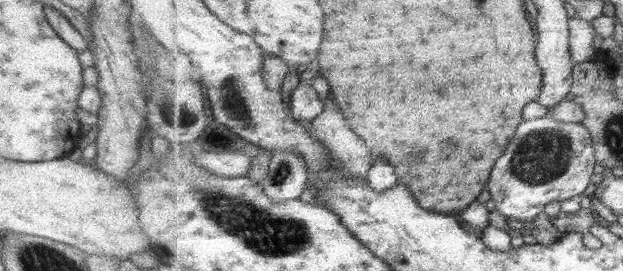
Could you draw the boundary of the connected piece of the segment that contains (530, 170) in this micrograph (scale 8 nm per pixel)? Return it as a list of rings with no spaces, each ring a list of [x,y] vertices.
[[[548,114],[524,120],[489,179],[495,211],[529,226],[547,205],[587,193],[597,164],[595,141],[582,122],[562,122]]]

